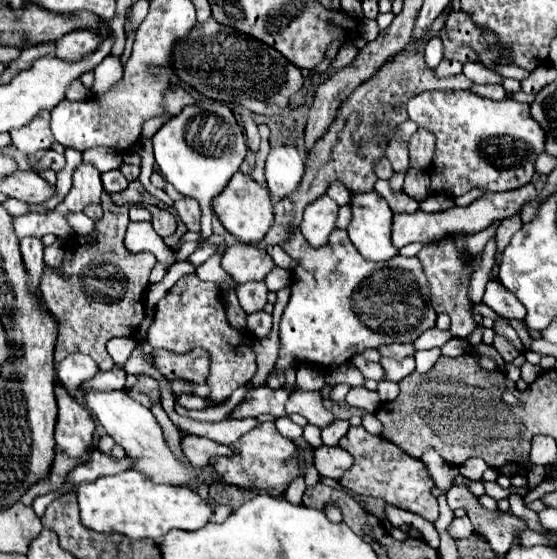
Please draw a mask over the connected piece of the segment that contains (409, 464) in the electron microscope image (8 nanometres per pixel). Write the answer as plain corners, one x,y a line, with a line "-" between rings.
351,426
349,432
343,436
343,440
339,442
339,446
355,456
355,464
339,480
345,488
363,496
383,498
385,502
409,510
413,514
419,514
429,522
435,522
439,518
437,498
431,494
433,480
421,460
405,454
399,446
391,444
389,440
369,434
363,426

